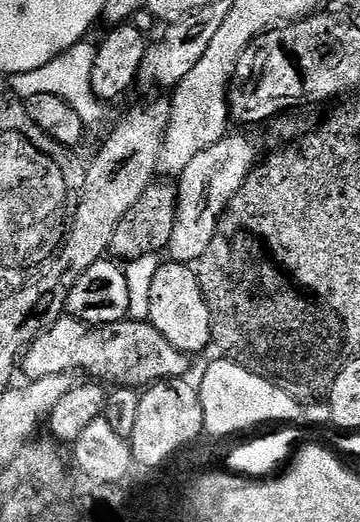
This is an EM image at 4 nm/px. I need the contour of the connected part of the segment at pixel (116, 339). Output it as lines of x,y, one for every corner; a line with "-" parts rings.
63,314
51,328
30,343
20,361
20,372
26,375
27,381
91,372
94,375
91,377
115,380
113,383
118,386
149,386
160,380
185,377
190,364
191,357
172,346
160,330
145,320
127,318
111,324
89,324

